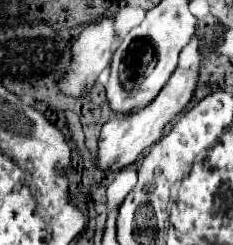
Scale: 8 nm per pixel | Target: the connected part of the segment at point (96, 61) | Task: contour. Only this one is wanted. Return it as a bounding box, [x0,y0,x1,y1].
[59,18,117,96]

